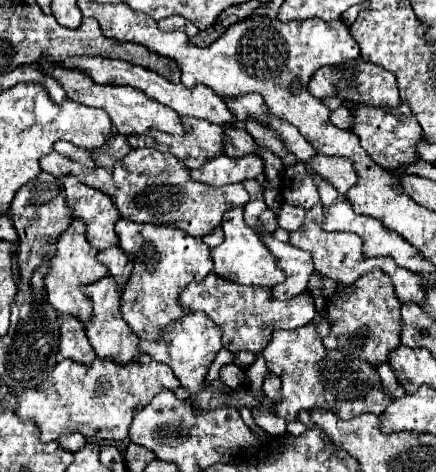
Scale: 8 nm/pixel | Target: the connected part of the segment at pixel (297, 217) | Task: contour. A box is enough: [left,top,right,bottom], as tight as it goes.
[277,206,305,230]

